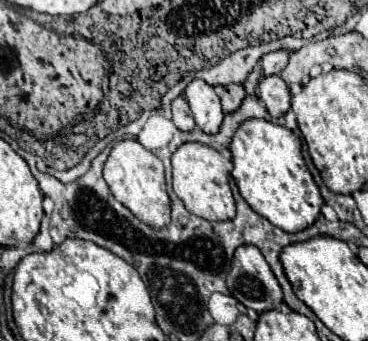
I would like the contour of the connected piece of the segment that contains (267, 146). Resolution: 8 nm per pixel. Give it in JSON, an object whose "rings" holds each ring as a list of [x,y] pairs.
{"rings":[[[246,119],[230,141],[230,153],[234,165],[230,175],[244,201],[258,215],[290,233],[296,233],[318,219],[324,201],[302,159],[302,143],[290,129],[266,119]]]}

